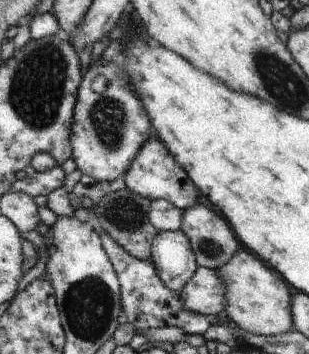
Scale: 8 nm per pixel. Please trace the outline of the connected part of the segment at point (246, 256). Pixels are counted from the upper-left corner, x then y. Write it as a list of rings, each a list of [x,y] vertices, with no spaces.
[[[237,248],[227,264],[215,270],[223,282],[225,308],[223,313],[233,324],[254,335],[277,336],[293,330],[289,314],[289,302],[293,290],[282,277],[271,270],[251,251]]]

